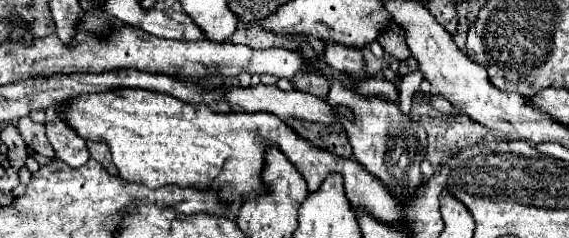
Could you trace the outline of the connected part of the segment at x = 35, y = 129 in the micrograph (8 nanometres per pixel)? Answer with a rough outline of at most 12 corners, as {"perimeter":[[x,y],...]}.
{"perimeter":[[17,121],[21,137],[37,153],[55,159],[45,125]]}

